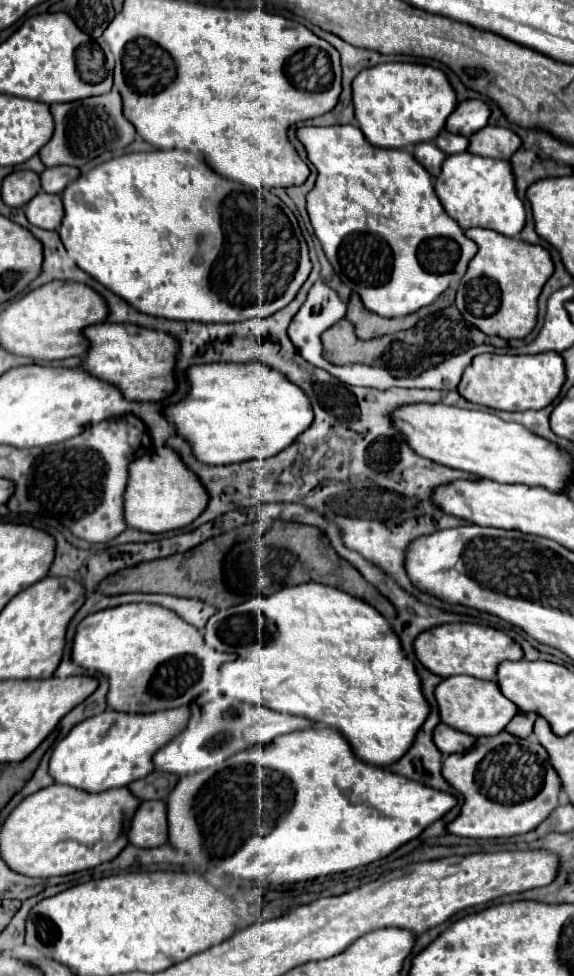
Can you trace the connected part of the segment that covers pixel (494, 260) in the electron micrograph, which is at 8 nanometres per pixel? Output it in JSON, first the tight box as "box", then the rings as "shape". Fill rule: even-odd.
{"box":[456,228,554,340],"shape":[[[468,228],[466,236],[478,244],[478,254],[470,260],[462,286],[456,292],[456,308],[466,322],[488,336],[506,340],[528,336],[538,316],[538,294],[554,272],[548,250],[520,238],[500,236],[488,228]]]}

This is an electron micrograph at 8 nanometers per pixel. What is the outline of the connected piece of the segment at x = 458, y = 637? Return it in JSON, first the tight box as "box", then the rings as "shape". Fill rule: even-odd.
{"box":[414,624,522,680],"shape":[[[442,624],[432,630],[424,630],[416,640],[414,640],[414,654],[420,660],[424,668],[428,668],[432,674],[440,678],[450,678],[450,676],[472,676],[480,680],[494,680],[496,678],[496,668],[504,660],[522,660],[522,648],[516,644],[510,636],[506,636],[500,630],[478,626],[478,624]]]}

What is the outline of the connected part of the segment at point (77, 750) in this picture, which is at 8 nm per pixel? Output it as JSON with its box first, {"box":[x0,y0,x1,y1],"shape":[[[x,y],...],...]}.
{"box":[48,706,188,792],"shape":[[[188,706],[172,712],[154,712],[148,716],[132,716],[106,710],[76,724],[66,738],[62,738],[50,758],[48,774],[56,784],[80,788],[84,792],[104,792],[110,788],[128,786],[134,780],[148,776],[152,768],[152,756],[160,744],[168,744],[188,720]]]}

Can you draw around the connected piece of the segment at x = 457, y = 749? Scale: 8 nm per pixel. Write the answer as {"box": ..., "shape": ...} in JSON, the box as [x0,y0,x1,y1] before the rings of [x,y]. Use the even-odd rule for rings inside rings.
{"box":[434,724,476,756],"shape":[[[438,724],[434,728],[434,744],[444,756],[468,752],[474,746],[474,742],[476,742],[474,736],[456,732],[454,728],[448,728],[446,724]]]}

